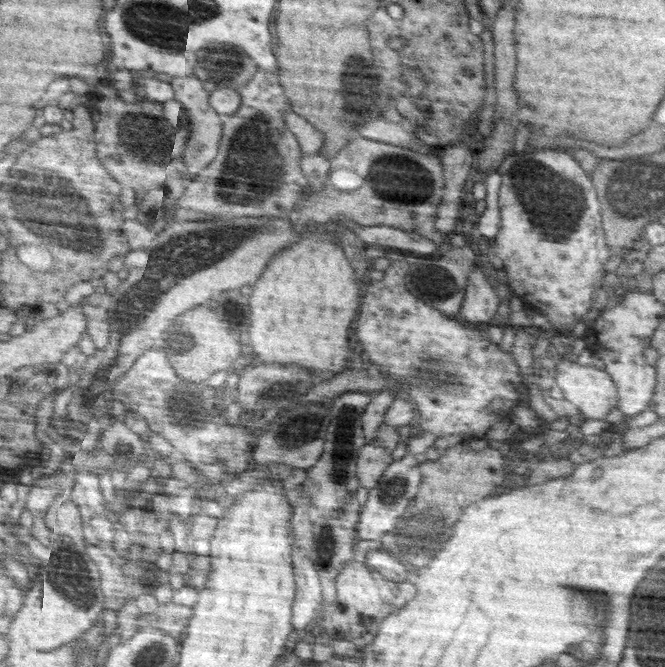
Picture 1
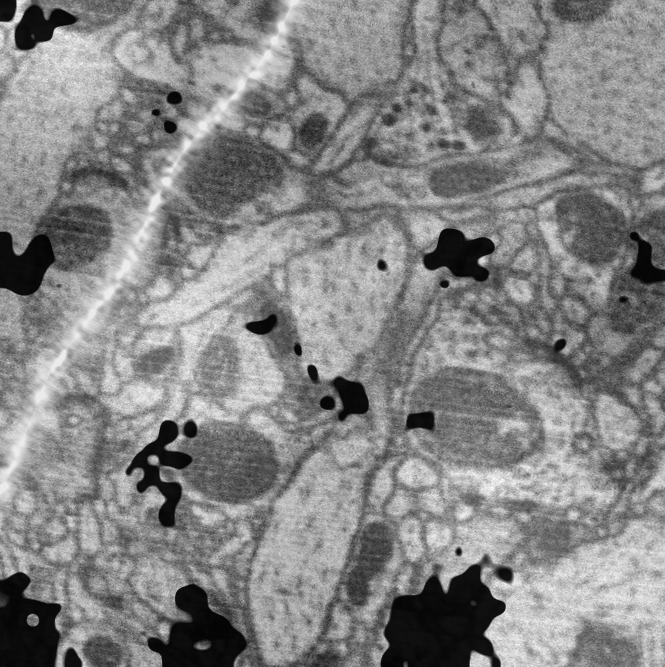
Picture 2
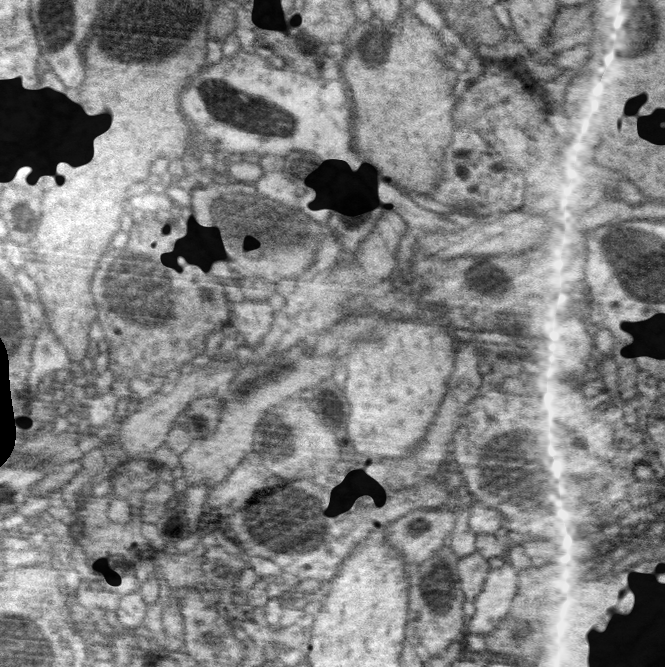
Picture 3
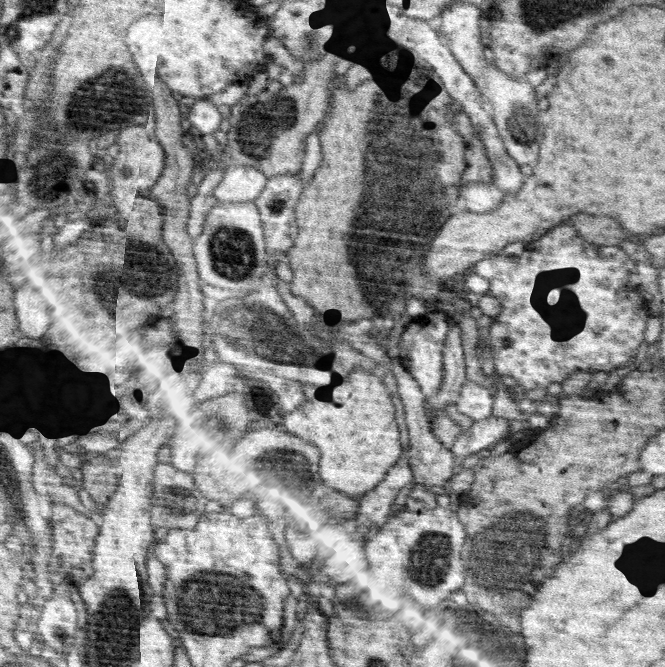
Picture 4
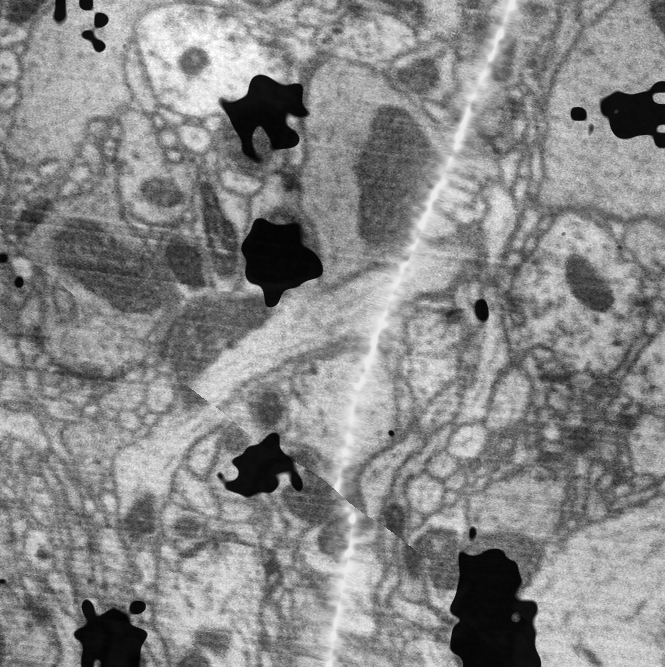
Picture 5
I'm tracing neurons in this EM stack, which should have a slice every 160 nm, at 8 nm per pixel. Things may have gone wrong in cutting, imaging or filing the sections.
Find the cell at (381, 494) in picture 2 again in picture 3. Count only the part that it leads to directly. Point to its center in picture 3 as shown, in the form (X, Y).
(418, 536)

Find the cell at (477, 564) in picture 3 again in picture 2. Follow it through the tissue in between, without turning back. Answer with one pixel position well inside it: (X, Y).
(411, 530)

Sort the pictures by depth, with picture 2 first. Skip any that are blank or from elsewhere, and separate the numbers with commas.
2, 3, 1, 5, 4

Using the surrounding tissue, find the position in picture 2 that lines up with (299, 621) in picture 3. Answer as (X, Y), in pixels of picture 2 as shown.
(238, 563)

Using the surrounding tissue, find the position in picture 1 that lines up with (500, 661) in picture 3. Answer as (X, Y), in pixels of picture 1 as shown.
(392, 561)

